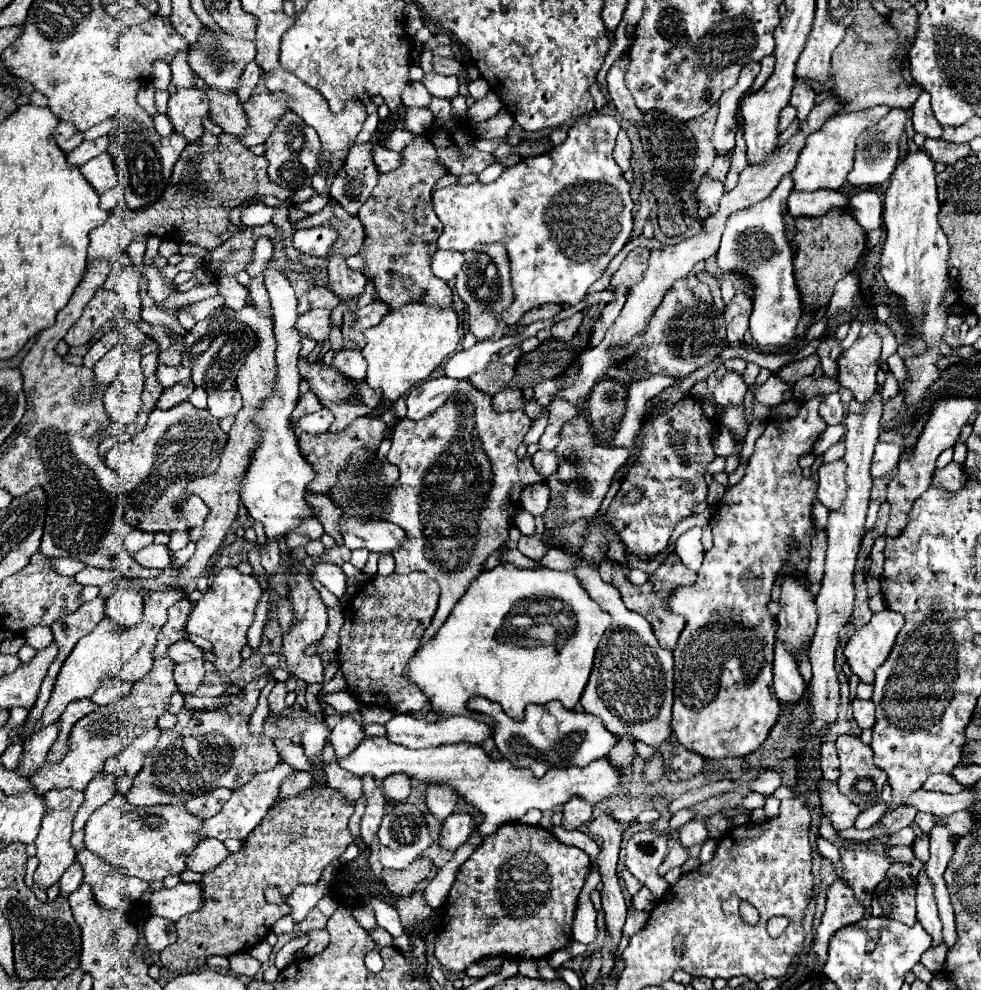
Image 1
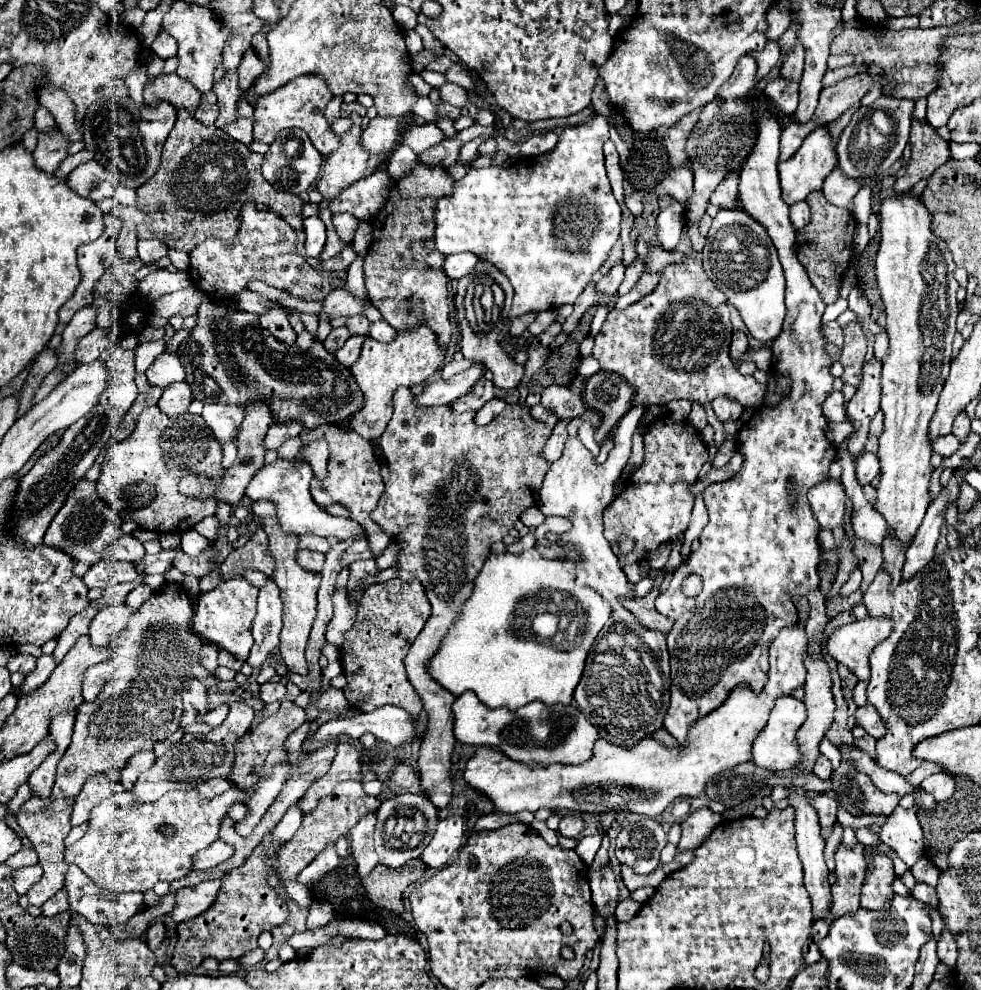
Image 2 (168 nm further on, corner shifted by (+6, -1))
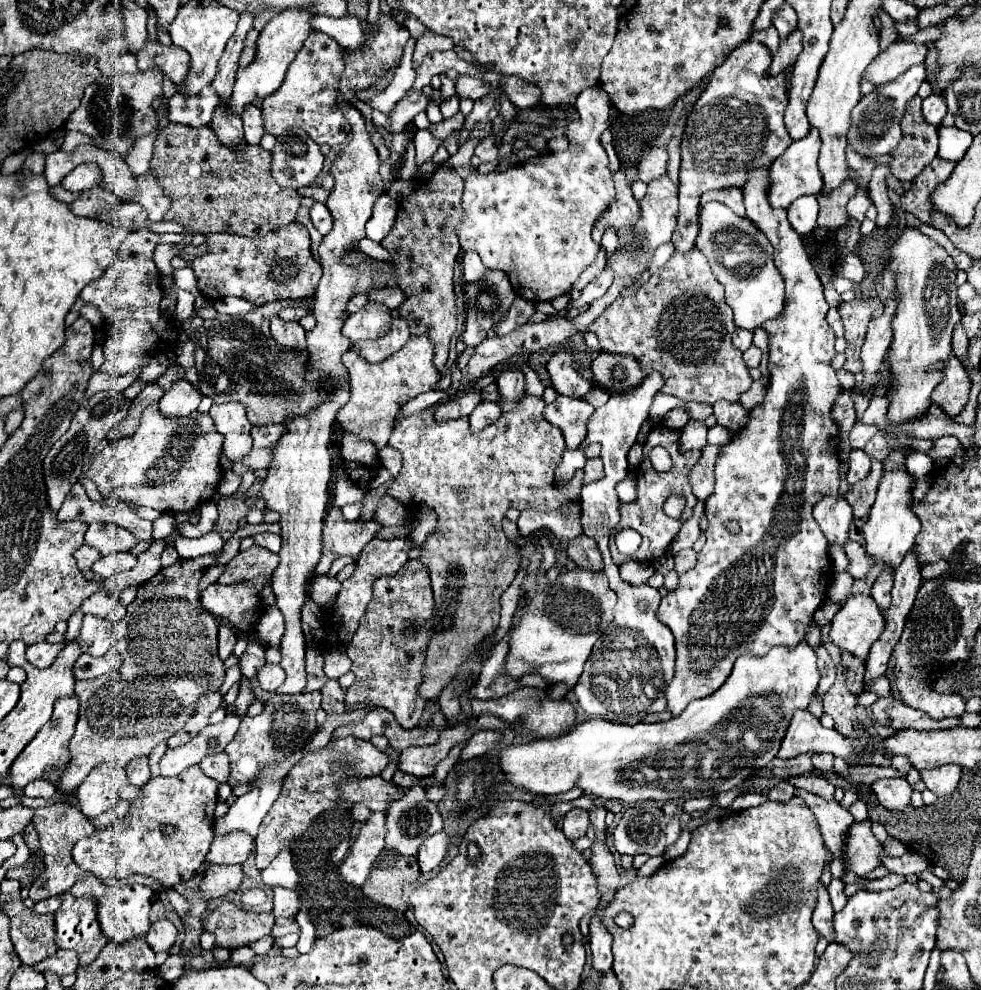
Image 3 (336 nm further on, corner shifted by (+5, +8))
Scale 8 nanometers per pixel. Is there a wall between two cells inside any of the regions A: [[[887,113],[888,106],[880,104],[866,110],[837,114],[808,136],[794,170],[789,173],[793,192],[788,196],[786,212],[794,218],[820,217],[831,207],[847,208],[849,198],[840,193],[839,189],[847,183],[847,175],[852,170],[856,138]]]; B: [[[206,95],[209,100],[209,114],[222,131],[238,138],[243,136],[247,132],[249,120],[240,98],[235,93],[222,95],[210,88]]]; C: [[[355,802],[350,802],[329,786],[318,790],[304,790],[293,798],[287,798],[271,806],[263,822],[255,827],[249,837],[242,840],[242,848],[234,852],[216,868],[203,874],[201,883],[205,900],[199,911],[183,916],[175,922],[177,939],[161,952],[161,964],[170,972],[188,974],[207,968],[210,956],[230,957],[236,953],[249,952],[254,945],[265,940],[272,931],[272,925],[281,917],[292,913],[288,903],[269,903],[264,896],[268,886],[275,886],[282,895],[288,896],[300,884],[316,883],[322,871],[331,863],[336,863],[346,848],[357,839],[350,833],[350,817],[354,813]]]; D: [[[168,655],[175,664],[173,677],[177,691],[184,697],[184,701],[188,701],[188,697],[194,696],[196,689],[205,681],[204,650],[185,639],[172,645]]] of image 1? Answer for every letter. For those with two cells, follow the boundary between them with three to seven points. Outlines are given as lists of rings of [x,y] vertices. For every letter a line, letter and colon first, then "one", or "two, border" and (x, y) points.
A: two, border (838, 191), (830, 188), (817, 188), (815, 190), (793, 192)
B: one
C: one
D: two, border (203, 660), (190, 659), (186, 662), (175, 664)

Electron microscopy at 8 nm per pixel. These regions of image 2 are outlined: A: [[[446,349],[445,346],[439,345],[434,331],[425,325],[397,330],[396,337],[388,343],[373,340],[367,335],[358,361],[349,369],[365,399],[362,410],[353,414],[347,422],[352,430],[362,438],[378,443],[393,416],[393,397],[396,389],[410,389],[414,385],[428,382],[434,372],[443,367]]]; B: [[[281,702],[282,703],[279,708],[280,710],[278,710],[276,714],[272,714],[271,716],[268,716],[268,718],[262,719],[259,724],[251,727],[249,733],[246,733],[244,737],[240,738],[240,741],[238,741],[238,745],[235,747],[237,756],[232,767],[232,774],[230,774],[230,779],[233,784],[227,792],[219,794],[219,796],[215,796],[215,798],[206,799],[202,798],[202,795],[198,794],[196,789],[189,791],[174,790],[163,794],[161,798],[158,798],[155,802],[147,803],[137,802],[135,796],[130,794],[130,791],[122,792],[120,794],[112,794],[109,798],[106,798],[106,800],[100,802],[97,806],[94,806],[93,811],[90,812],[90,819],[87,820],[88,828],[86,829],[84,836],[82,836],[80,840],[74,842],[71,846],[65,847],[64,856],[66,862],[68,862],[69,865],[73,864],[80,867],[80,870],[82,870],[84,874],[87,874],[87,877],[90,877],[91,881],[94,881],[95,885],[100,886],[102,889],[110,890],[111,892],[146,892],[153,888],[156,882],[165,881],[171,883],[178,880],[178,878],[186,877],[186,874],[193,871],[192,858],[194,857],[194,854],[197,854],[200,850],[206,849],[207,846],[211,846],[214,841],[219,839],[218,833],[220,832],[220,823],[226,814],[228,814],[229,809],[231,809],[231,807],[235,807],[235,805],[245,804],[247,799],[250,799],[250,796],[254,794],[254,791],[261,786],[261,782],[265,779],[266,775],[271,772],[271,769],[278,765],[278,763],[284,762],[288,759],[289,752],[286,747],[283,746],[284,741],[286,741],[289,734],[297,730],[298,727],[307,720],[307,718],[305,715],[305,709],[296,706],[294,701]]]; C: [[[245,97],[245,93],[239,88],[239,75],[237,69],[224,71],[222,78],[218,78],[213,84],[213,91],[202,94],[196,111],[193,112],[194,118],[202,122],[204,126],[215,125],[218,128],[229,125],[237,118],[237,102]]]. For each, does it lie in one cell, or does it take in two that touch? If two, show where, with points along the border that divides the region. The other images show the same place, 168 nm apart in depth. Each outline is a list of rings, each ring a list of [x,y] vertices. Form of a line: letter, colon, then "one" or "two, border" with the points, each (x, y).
A: one
B: two, border (282, 745), (273, 748), (267, 754), (261, 772), (255, 782), (245, 788), (233, 784)
C: two, border (213, 91), (218, 108), (215, 124)

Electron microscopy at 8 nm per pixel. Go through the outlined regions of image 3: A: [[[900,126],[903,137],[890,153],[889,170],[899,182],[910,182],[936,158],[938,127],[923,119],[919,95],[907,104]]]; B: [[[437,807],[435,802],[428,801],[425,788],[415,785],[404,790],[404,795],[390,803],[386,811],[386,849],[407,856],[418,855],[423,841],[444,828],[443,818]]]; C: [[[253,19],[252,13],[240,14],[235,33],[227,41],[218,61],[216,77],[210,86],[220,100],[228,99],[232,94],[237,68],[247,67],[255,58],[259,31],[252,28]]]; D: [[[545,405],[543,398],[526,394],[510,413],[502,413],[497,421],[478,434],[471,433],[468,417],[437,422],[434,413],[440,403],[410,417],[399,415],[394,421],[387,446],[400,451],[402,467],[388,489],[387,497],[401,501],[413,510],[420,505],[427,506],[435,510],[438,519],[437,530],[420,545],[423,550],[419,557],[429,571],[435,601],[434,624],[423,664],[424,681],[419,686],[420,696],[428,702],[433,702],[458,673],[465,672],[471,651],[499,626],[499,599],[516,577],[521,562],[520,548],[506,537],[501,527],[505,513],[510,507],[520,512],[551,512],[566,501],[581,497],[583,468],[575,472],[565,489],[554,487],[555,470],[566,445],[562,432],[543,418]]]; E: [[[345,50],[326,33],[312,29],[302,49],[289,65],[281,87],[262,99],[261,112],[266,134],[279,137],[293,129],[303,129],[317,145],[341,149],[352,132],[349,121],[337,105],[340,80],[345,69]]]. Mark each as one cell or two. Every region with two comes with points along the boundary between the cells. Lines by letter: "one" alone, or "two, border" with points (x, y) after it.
A: one
B: one
C: two, border (252, 28), (246, 33), (243, 41), (237, 61), (239, 66)
D: one
E: one

